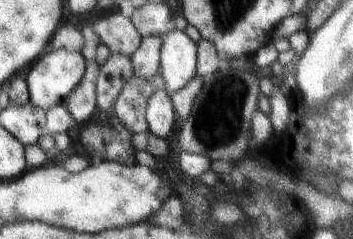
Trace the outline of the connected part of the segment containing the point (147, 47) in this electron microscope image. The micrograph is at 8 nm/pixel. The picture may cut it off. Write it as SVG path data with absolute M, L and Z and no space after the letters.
M159 35L142 37L139 48L131 56L134 63L134 74L149 80L158 77L161 49L162 38Z

